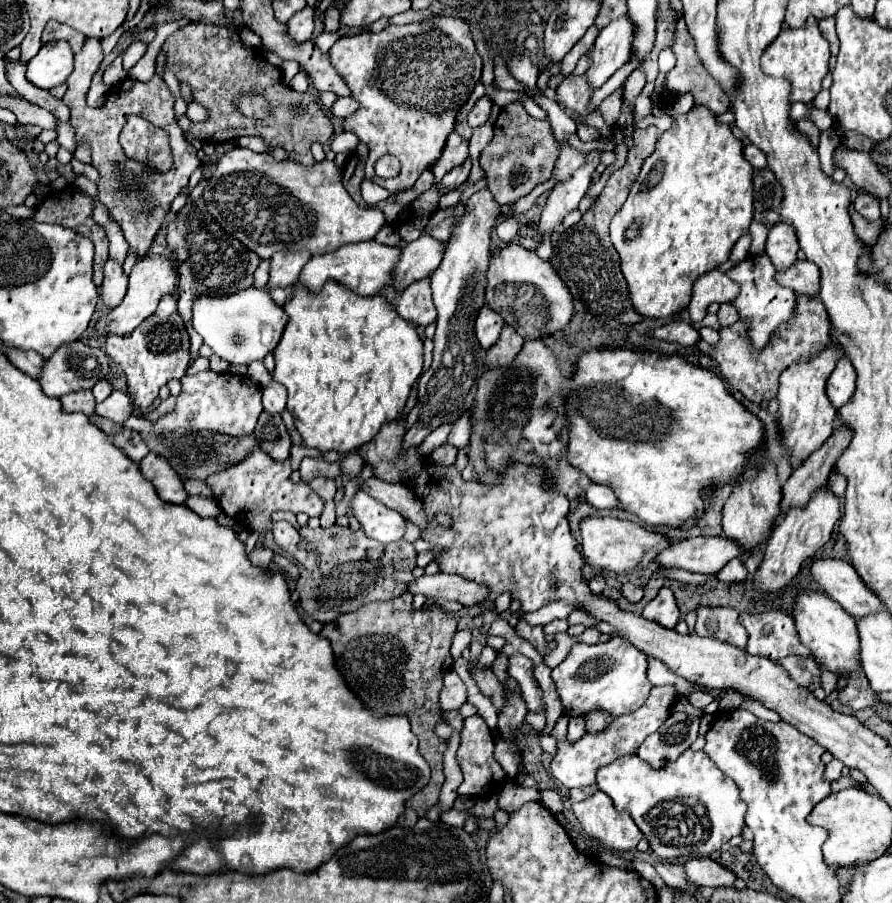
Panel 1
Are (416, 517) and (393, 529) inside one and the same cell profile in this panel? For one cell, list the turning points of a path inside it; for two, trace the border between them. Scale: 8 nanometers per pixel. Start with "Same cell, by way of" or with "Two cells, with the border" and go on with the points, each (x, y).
Two cells, with the border (360, 489), (375, 500), (385, 504), (386, 507), (400, 512), (405, 518)

